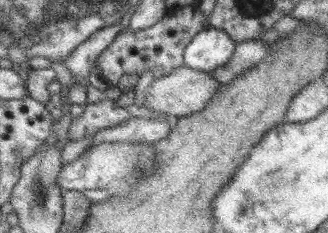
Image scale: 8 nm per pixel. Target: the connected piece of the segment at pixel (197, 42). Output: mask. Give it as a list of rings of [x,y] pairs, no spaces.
[[[206,27],[184,47],[183,65],[210,73],[232,56],[235,46],[236,43],[223,30]]]

